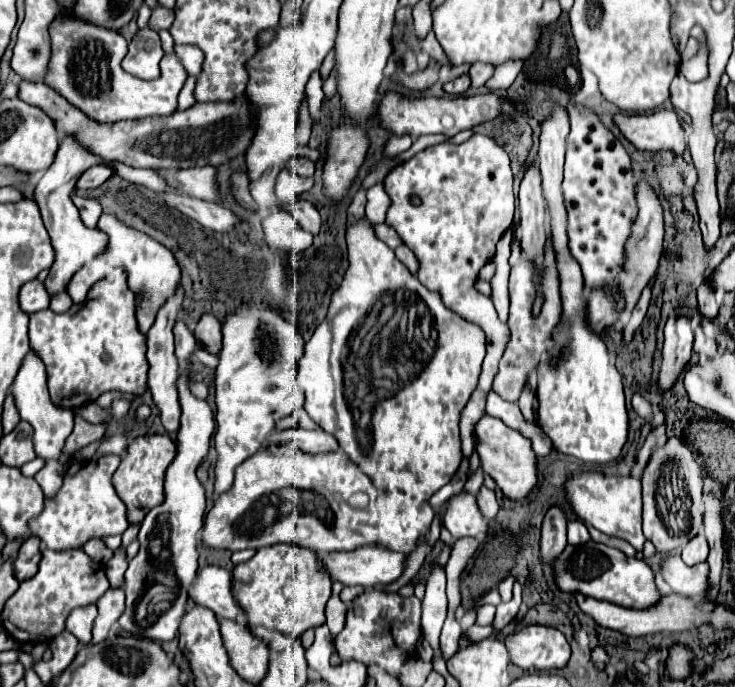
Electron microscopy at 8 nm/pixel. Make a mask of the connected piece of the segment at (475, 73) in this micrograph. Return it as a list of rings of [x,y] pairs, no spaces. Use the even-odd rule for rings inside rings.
[[[476,63],[470,67],[468,75],[470,75],[470,81],[472,81],[472,87],[482,87],[494,73],[494,67],[490,65],[484,65],[484,63]]]

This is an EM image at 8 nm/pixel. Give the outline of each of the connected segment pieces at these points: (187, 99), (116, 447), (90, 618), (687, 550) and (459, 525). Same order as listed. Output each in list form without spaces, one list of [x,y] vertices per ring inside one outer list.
[[[188,77],[188,81],[184,83],[180,95],[178,95],[178,111],[184,111],[184,109],[190,109],[196,101],[194,101],[194,85],[196,85],[196,77]]]
[[[112,435],[110,439],[102,441],[102,445],[100,445],[98,453],[96,453],[96,459],[98,459],[100,455],[108,455],[108,453],[124,455],[124,451],[126,451],[126,441],[128,441],[126,435]]]
[[[76,607],[70,617],[66,619],[66,629],[78,637],[80,643],[88,643],[92,639],[92,623],[96,617],[96,607]]]
[[[698,533],[696,537],[692,537],[684,549],[682,549],[682,561],[686,565],[696,565],[696,563],[702,563],[706,561],[708,557],[708,543],[706,543],[706,537],[702,533]]]
[[[458,493],[448,499],[444,525],[454,539],[478,537],[478,535],[486,535],[488,531],[488,523],[484,521],[474,495],[470,493]]]

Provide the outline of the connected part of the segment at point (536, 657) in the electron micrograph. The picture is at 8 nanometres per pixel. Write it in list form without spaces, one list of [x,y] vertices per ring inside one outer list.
[[[526,625],[504,637],[510,661],[526,671],[564,669],[570,661],[566,637],[552,627]]]

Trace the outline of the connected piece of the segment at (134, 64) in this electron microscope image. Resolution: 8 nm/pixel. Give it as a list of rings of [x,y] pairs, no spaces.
[[[140,29],[128,43],[128,53],[122,59],[122,67],[140,79],[156,79],[160,75],[160,59],[164,57],[160,37],[156,31]]]

